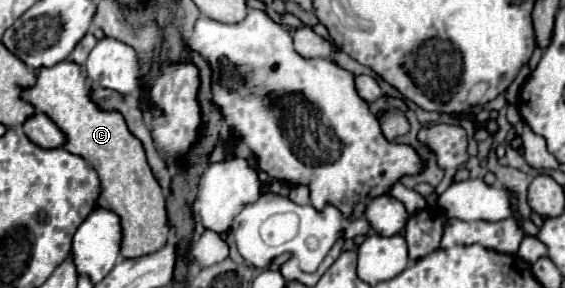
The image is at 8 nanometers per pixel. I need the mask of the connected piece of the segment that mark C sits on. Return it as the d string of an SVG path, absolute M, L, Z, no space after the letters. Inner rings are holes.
M60 61L52 67L40 67L36 69L36 83L26 91L26 99L34 105L36 111L44 111L66 135L64 149L72 151L74 155L80 155L88 159L100 179L102 193L96 199L96 205L108 211L114 211L120 217L122 223L122 255L124 257L140 257L148 255L152 251L158 251L166 245L170 227L166 217L166 197L158 185L158 181L152 175L152 169L146 161L146 153L142 143L132 135L128 129L124 117L120 111L102 111L92 99L90 99L90 87L86 85L86 75L82 73L82 67L72 61Z

